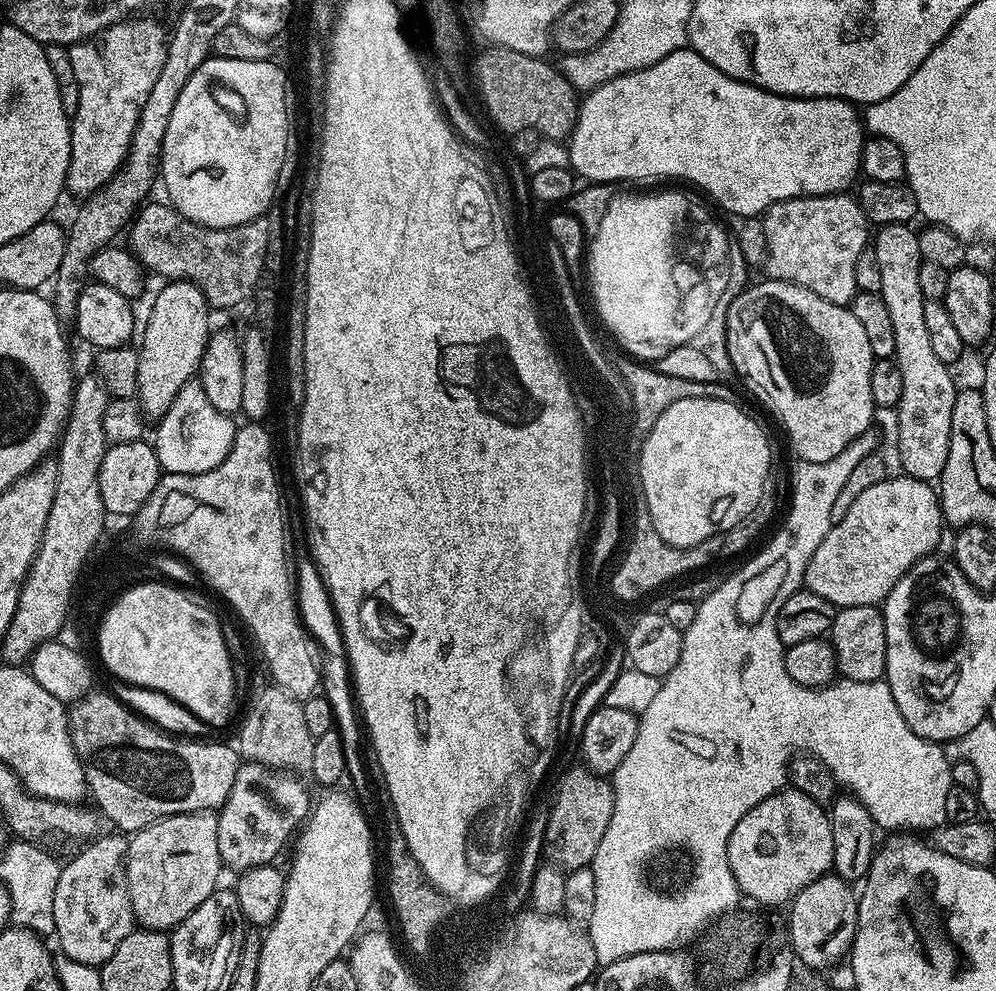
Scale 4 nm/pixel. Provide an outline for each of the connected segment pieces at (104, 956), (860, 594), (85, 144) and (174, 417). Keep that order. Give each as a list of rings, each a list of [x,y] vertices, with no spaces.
[[[124,834],[93,839],[78,856],[65,863],[60,870],[53,896],[53,926],[59,951],[65,952],[74,962],[101,966],[114,954],[122,940],[137,927],[135,910],[132,909],[131,891],[128,889],[127,870],[129,837]]]
[[[913,476],[885,478],[858,494],[842,522],[832,525],[831,536],[823,548],[815,551],[804,571],[803,587],[813,592],[836,610],[850,606],[879,605],[890,590],[915,566],[917,560],[929,555],[937,547],[942,527],[942,513],[938,492],[927,480]]]
[[[124,28],[112,30],[98,42],[79,42],[68,48],[70,65],[73,66],[74,78],[78,86],[78,112],[70,119],[72,125],[72,157],[68,167],[66,188],[76,196],[91,197],[116,171],[121,171],[128,156],[135,128],[139,124],[139,115],[146,105],[150,92],[162,72],[167,60],[167,43],[161,42],[160,32],[156,28],[148,28],[143,32],[140,28]]]
[[[188,385],[182,386],[182,390],[178,392],[175,396],[174,402],[171,403],[171,406],[168,407],[167,411],[161,415],[161,420],[158,430],[156,432],[156,440],[153,439],[152,445],[156,449],[157,459],[161,469],[167,475],[176,475],[176,476],[197,476],[198,474],[205,473],[208,470],[217,468],[225,459],[222,457],[224,454],[224,446],[214,446],[214,416],[206,416],[206,410],[204,410],[204,404],[190,404],[188,402]]]

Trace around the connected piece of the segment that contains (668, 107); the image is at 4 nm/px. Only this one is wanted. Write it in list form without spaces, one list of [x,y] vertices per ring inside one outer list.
[[[682,46],[668,52],[666,58],[662,58],[662,62],[654,62],[654,66],[600,84],[585,96],[588,97],[579,101],[576,121],[572,125],[566,147],[572,172],[580,178],[585,176],[584,180],[588,182],[612,186],[616,184],[615,180],[652,180],[655,176],[677,176],[678,179],[689,180],[690,183],[697,184],[702,191],[709,192],[726,211],[732,212],[733,217],[759,217],[779,200],[789,200],[795,196],[826,196],[829,192],[847,189],[847,184],[860,172],[860,150],[864,145],[866,132],[862,127],[861,113],[849,101],[779,96],[777,92],[768,92],[764,88],[722,74],[718,66],[706,62],[706,58],[702,58],[702,54],[698,54],[691,46]]]

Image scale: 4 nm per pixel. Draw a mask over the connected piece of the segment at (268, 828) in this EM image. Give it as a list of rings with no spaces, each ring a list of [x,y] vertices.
[[[264,776],[264,780],[256,780],[252,788],[240,780],[240,784],[234,784],[228,795],[227,802],[220,809],[217,824],[218,850],[223,865],[239,874],[252,867],[266,866],[275,860],[270,856],[264,856],[260,848],[272,848],[272,854],[276,859],[284,850],[286,842],[291,841],[294,831],[291,828],[284,828],[280,824],[280,812],[272,808],[272,800],[268,800],[268,788],[264,784],[276,784],[272,776]]]

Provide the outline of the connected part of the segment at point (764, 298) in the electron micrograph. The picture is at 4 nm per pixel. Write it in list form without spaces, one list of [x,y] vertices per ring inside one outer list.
[[[767,278],[748,288],[728,306],[728,353],[735,375],[744,376],[744,384],[772,411],[784,427],[788,444],[796,451],[796,460],[830,462],[842,450],[866,433],[874,424],[874,405],[870,376],[874,357],[870,341],[862,331],[851,307],[826,302],[810,290],[788,280]]]

